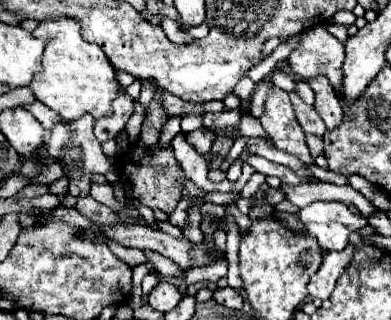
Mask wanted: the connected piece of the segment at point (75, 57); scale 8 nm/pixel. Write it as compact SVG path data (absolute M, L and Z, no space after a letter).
M74 18L44 20L32 34L48 40L42 56L42 70L34 74L30 84L36 98L58 112L64 120L76 120L86 112L90 112L94 118L110 114L110 104L118 94L116 70L98 46L82 40L78 22L74 22Z

